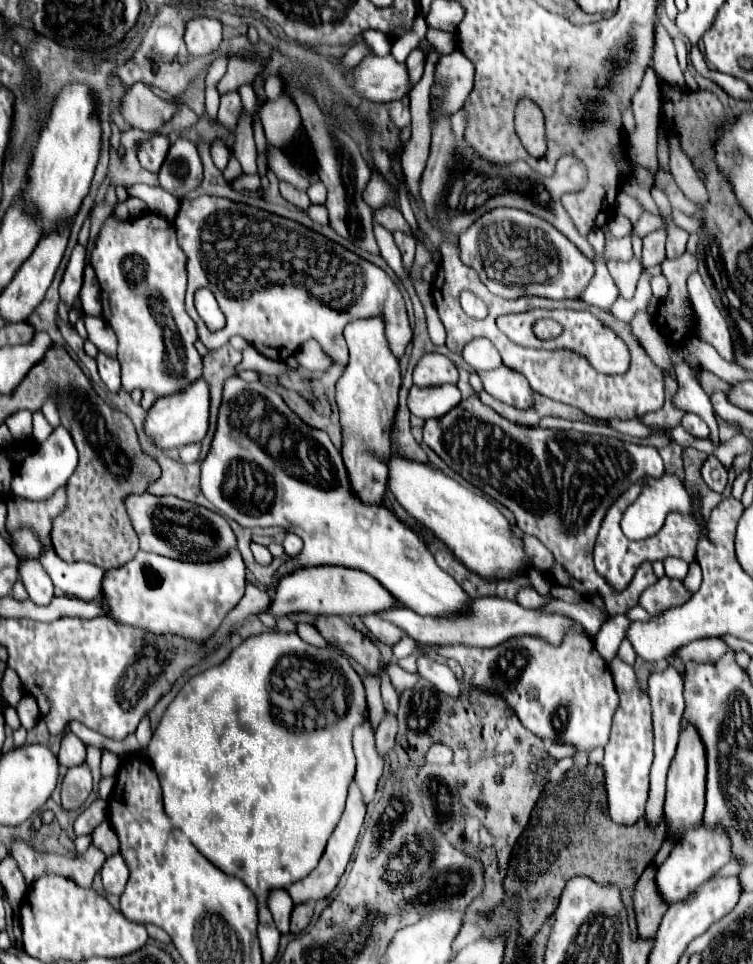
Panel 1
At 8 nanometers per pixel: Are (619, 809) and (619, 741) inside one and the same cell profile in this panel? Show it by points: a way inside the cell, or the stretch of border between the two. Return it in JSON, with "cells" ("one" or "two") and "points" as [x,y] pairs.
{"cells":"one","points":[[619,765]]}

